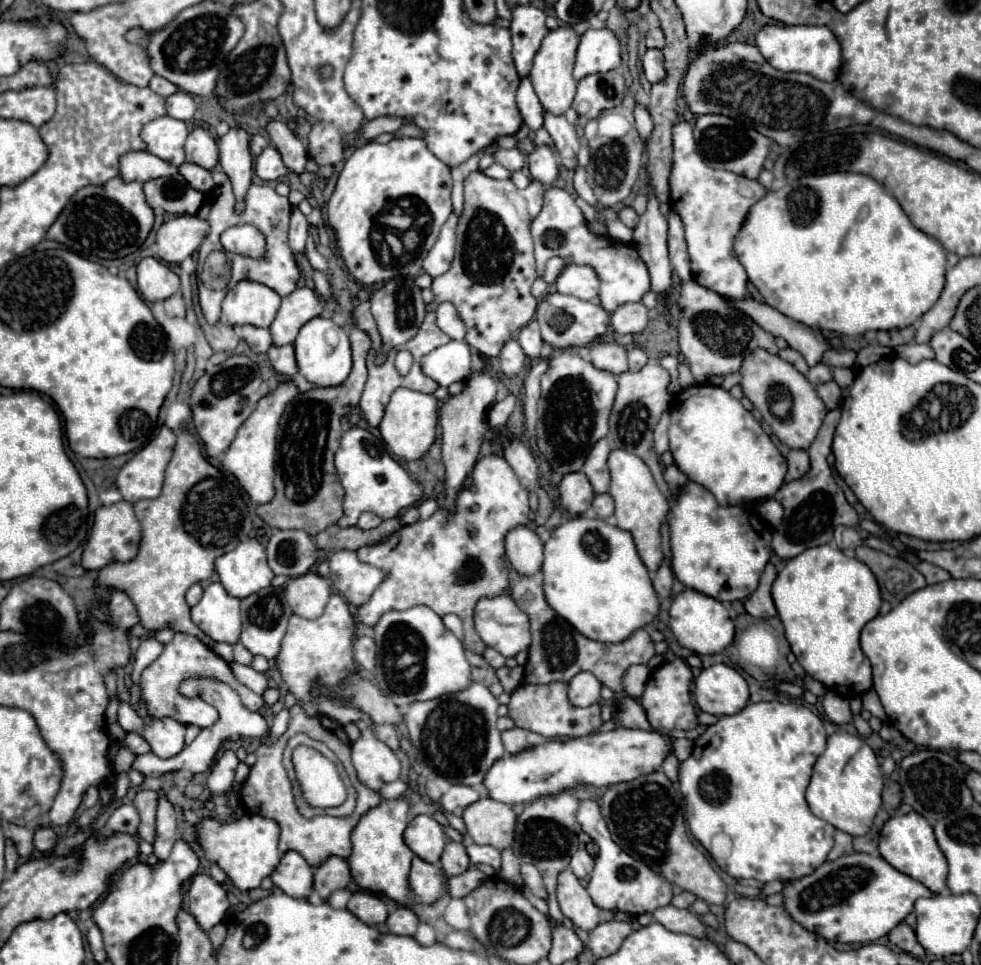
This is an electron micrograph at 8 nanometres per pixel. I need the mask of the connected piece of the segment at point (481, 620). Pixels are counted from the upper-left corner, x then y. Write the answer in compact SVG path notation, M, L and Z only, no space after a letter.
M507 593L479 599L479 603L475 605L475 629L487 647L497 649L505 657L515 657L519 651L529 649L531 643L529 617L519 609L519 605Z

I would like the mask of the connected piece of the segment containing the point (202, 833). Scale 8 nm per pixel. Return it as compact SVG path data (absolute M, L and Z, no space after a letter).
M243 815L235 821L217 821L215 817L205 817L197 823L197 841L203 847L205 859L217 863L237 889L249 891L261 885L265 877L279 863L279 825L263 815Z

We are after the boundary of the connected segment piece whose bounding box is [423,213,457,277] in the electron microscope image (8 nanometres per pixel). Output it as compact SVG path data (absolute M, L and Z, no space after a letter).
M451 213L449 219L443 223L441 233L435 241L435 245L431 247L431 251L427 253L425 261L423 261L423 269L425 273L429 273L431 277L443 275L449 269L449 263L453 261L453 251L455 251L455 227L457 227L457 215Z

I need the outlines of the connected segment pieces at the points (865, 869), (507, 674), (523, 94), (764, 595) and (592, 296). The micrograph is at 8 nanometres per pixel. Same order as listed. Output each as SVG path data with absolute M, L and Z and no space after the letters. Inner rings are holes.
M867 853L825 861L811 875L787 881L781 893L785 899L783 907L793 921L825 941L839 943L871 943L887 935L913 911L915 899L933 895L923 883L893 869L883 857Z
M501 667L497 669L497 677L499 677L504 691L510 693L515 690L515 687L519 687L523 683L523 667L515 667L515 669ZM513 671L519 675L515 675Z
M521 79L521 85L517 89L517 107L521 111L521 117L523 117L523 123L537 131L541 125L543 125L543 107L541 107L541 101L531 85L529 79Z
M769 563L761 575L761 583L757 587L757 591L745 601L745 611L753 617L761 617L761 619L767 619L767 617L775 617L777 611L775 611L775 605L773 605L773 599L771 599L771 585L777 577L777 571L773 567L773 563Z
M567 265L561 275L557 277L557 289L559 293L577 297L577 299L585 299L585 301L593 301L597 303L597 295L599 295L599 277L595 273L595 269L591 265Z

